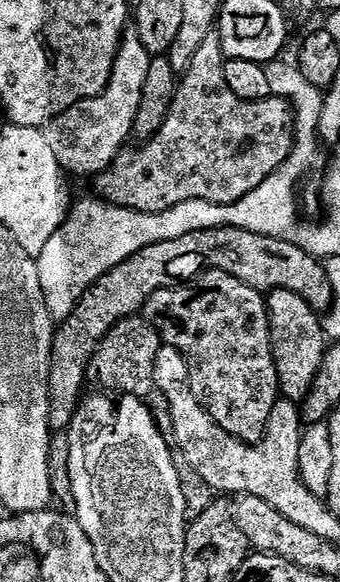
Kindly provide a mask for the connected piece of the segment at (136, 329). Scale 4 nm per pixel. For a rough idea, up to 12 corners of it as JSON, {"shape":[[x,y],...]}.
{"shape":[[145,315],[116,322],[91,358],[102,385],[154,415],[156,354]]}

